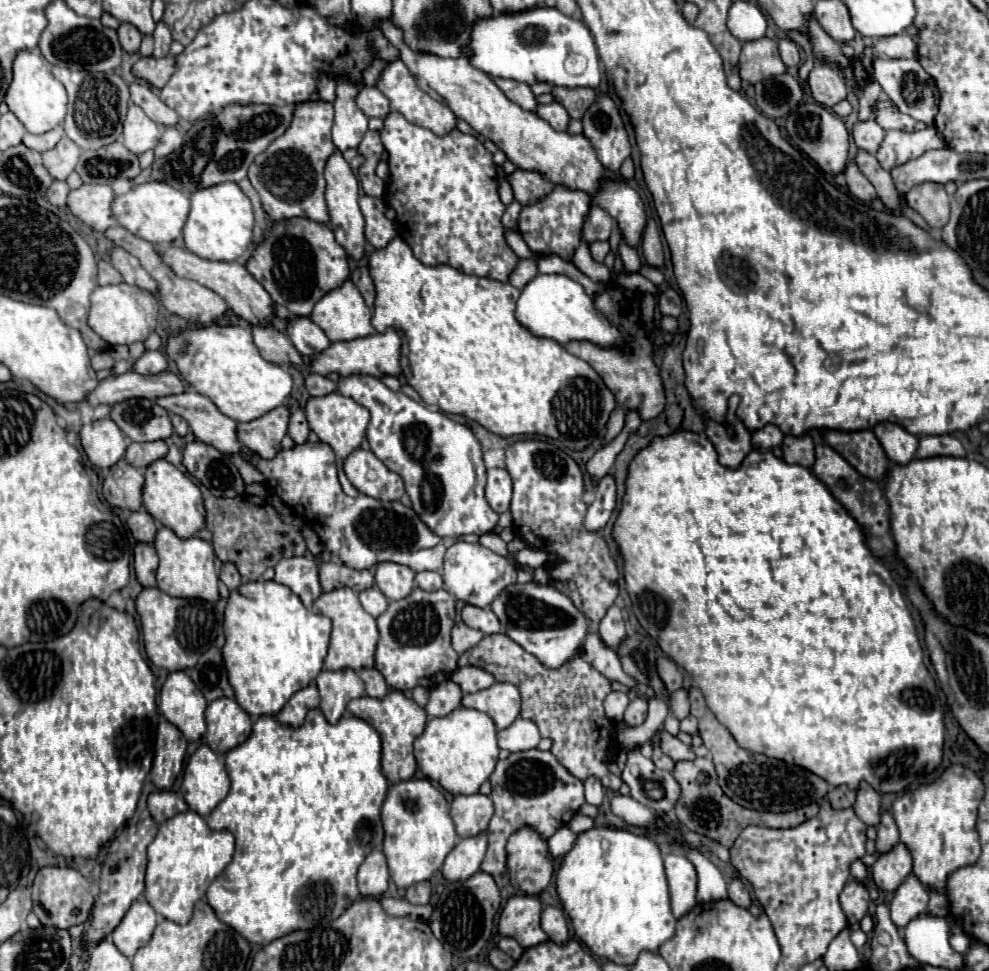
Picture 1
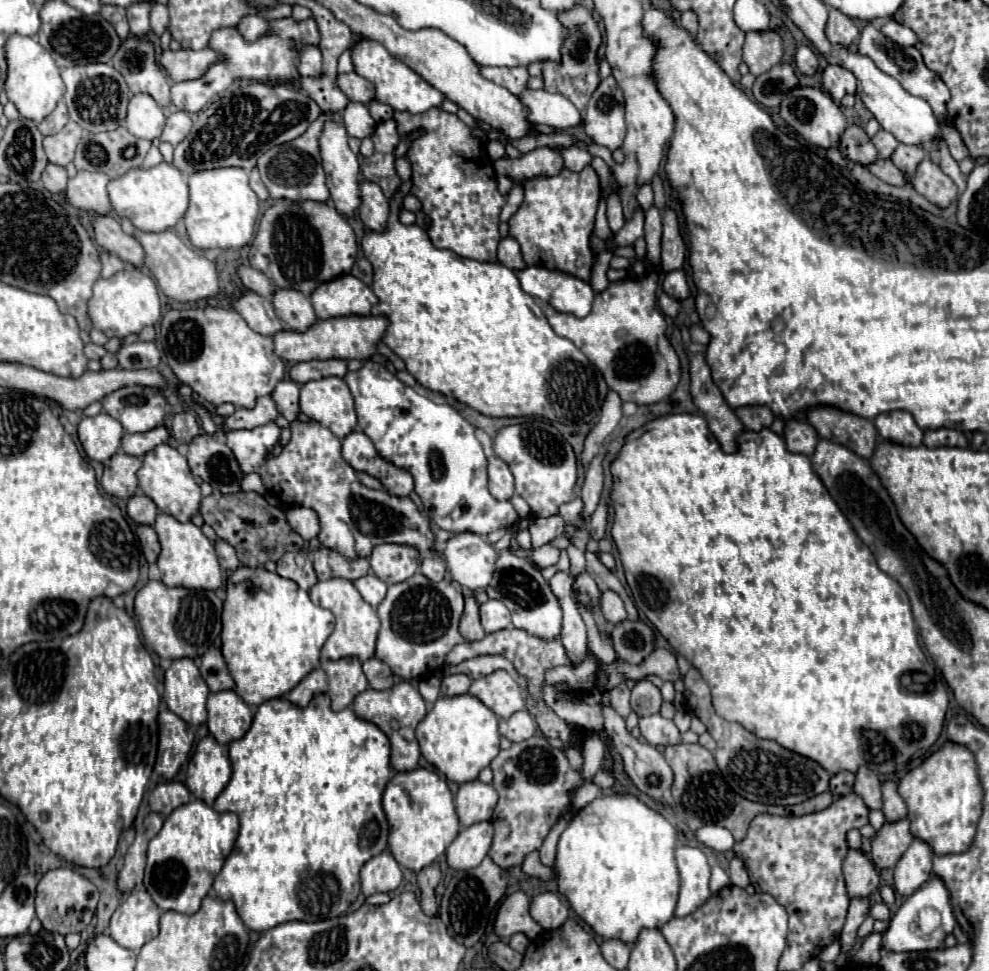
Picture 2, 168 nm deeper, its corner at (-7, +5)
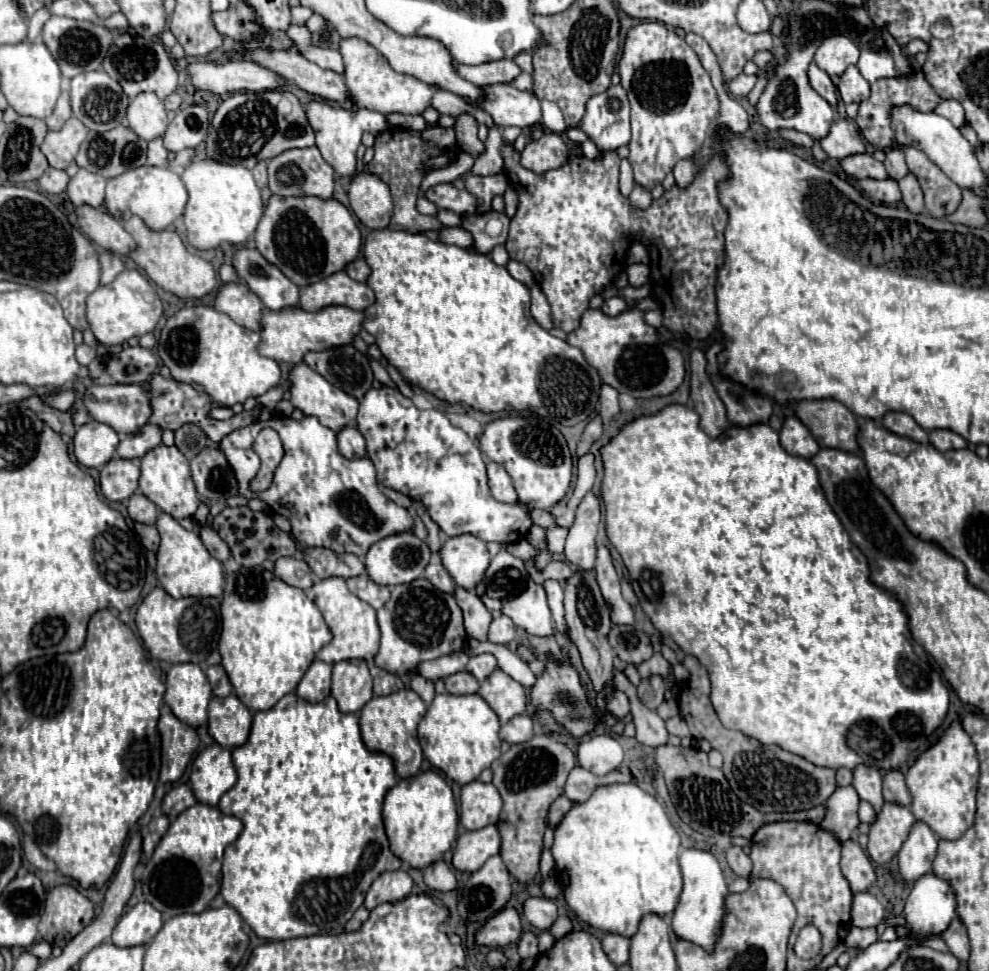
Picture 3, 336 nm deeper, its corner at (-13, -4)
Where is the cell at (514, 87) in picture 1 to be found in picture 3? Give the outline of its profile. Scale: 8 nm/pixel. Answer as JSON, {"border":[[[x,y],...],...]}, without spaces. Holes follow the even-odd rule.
{"border":[[[501,60],[501,62],[485,62],[481,66],[467,66],[467,64],[457,64],[453,62],[457,74],[461,74],[461,78],[473,82],[475,86],[485,86],[485,84],[509,84],[519,72],[521,68],[513,62],[513,60]]]}

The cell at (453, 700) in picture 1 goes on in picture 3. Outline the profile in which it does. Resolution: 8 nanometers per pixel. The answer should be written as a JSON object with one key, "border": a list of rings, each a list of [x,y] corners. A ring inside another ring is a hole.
{"border":[[[457,672],[445,678],[445,688],[451,694],[475,694],[479,690],[479,682],[469,672]]]}

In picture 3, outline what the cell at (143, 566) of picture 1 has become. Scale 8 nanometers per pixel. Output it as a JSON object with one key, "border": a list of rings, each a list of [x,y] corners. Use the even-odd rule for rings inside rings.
{"border":[[[135,522],[135,532],[139,534],[141,544],[143,544],[147,550],[153,550],[153,552],[155,552],[155,550],[159,548],[159,532],[155,530],[155,526]]]}

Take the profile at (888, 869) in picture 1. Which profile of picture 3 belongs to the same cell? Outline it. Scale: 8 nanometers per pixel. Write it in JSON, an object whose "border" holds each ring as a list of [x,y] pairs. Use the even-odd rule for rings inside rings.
{"border":[[[885,802],[883,808],[875,814],[875,822],[871,824],[869,830],[867,850],[871,860],[879,864],[891,860],[905,842],[913,822],[915,818],[909,806],[897,806],[893,802]]]}

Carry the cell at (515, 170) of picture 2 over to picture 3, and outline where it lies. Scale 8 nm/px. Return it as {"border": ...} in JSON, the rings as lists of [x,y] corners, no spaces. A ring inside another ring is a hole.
{"border":[[[545,132],[539,140],[531,140],[521,152],[521,164],[537,174],[559,168],[565,164],[569,156],[569,148],[559,134]]]}

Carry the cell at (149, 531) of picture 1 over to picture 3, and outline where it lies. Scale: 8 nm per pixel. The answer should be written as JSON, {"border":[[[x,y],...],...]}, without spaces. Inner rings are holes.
{"border":[[[135,492],[129,498],[127,514],[129,514],[131,520],[143,522],[143,524],[155,524],[155,520],[157,520],[157,506],[149,498],[145,498],[141,492]]]}

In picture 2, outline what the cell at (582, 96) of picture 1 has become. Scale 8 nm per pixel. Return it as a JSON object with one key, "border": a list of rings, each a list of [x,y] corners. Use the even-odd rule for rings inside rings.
{"border":[[[581,5],[573,7],[571,11],[559,13],[559,19],[569,29],[569,35],[567,35],[563,51],[561,51],[563,61],[561,63],[551,63],[551,61],[541,63],[543,65],[545,91],[565,95],[579,111],[583,111],[587,107],[587,101],[591,99],[593,91],[597,89],[597,85],[601,81],[599,69],[597,69],[597,49],[601,45],[601,33],[599,33],[595,17],[587,9],[583,9]]]}

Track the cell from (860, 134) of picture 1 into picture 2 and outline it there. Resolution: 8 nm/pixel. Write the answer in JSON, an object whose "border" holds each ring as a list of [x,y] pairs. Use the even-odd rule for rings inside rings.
{"border":[[[879,129],[877,135],[871,141],[873,141],[873,145],[877,147],[877,151],[883,159],[887,159],[893,153],[893,149],[899,145],[899,141],[891,133],[887,133],[885,129]]]}

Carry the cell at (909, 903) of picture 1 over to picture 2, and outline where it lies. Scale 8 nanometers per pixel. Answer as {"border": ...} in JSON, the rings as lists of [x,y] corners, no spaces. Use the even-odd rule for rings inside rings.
{"border":[[[913,839],[911,847],[903,853],[903,857],[897,861],[893,873],[895,873],[895,891],[903,897],[909,897],[929,879],[931,873],[931,849],[925,841]]]}

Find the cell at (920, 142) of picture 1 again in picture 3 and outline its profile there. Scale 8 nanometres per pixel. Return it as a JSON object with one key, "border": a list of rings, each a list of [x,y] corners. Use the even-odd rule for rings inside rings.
{"border":[[[907,174],[903,180],[899,180],[899,188],[901,188],[901,194],[903,194],[903,204],[907,206],[909,212],[919,214],[919,212],[925,210],[921,186],[919,186],[919,182],[913,174]]]}

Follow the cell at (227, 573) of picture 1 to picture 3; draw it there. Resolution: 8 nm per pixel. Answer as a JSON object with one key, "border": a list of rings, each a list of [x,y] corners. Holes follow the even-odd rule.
{"border":[[[207,524],[207,526],[201,526],[201,532],[199,532],[205,548],[209,550],[209,554],[213,554],[213,558],[217,558],[219,562],[225,562],[227,558],[231,558],[231,552],[229,552],[229,546],[221,540],[221,536]]]}

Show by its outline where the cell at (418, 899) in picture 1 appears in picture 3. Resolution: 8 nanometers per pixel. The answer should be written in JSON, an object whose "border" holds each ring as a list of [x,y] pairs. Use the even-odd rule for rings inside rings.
{"border":[[[443,860],[433,862],[433,866],[427,866],[423,870],[423,878],[431,890],[451,892],[457,888],[457,878],[455,878],[453,870],[449,870],[449,866]]]}

